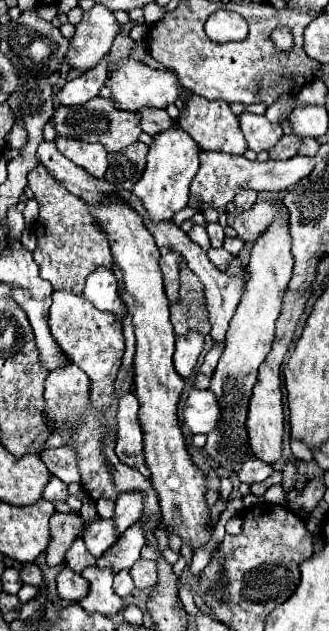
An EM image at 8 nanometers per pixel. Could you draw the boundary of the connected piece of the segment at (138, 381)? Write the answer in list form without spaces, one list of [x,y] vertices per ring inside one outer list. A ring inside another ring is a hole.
[[[111,195],[111,199],[107,199],[107,203],[99,203],[99,207],[91,207],[91,203],[89,203],[89,211],[109,239],[109,247],[111,247],[111,255],[113,255],[113,273],[115,273],[117,285],[121,289],[121,299],[127,305],[131,319],[133,319],[133,327],[135,327],[135,337],[137,337],[135,361],[133,361],[135,397],[139,399],[139,423],[141,423],[143,441],[145,441],[143,443],[145,461],[151,471],[151,483],[159,495],[161,523],[165,525],[165,529],[179,533],[179,537],[183,541],[189,539],[193,549],[199,549],[211,537],[211,531],[207,531],[209,507],[205,505],[205,499],[203,499],[207,493],[207,487],[205,487],[203,473],[193,465],[193,461],[187,453],[185,439],[183,439],[179,423],[177,423],[177,403],[179,403],[185,381],[173,367],[175,333],[173,333],[173,325],[169,321],[169,301],[167,301],[167,295],[163,289],[163,279],[161,279],[161,269],[159,269],[159,257],[161,257],[159,247],[155,245],[155,239],[147,231],[147,227],[143,227],[143,221],[139,219],[139,215],[135,215],[135,211],[131,211],[131,207],[127,207],[125,203],[119,203],[119,199],[115,199],[115,195]]]

